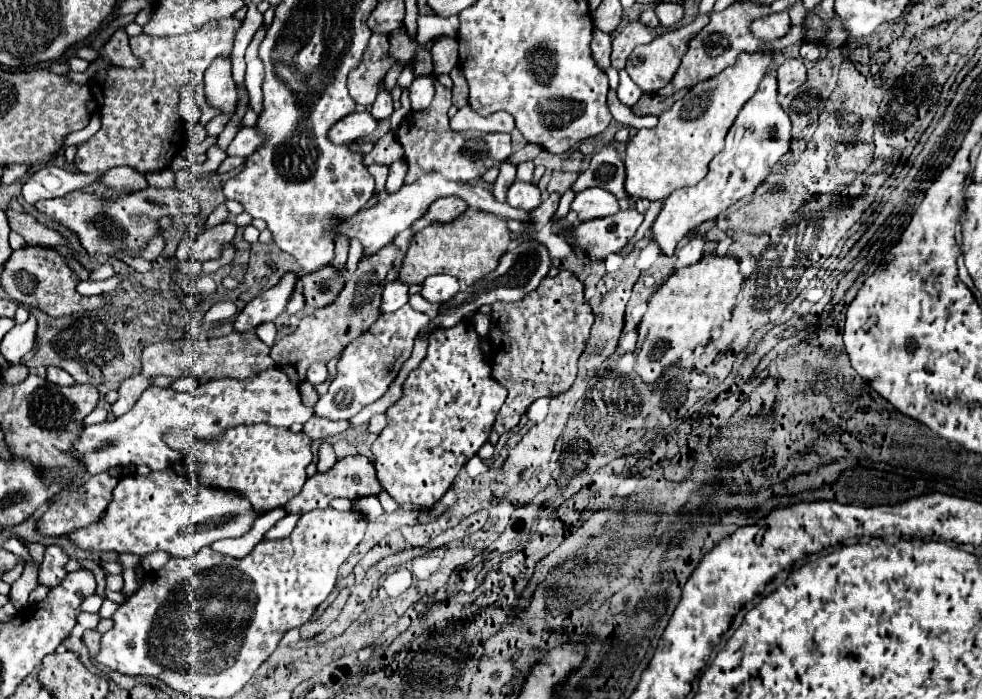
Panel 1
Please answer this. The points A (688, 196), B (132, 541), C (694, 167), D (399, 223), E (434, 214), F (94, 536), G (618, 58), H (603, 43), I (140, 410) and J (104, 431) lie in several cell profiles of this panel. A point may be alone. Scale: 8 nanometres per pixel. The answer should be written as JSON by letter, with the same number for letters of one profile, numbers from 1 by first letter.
{"A":1,"B":2,"C":3,"D":4,"E":5,"F":2,"G":6,"H":7,"I":8,"J":8}

